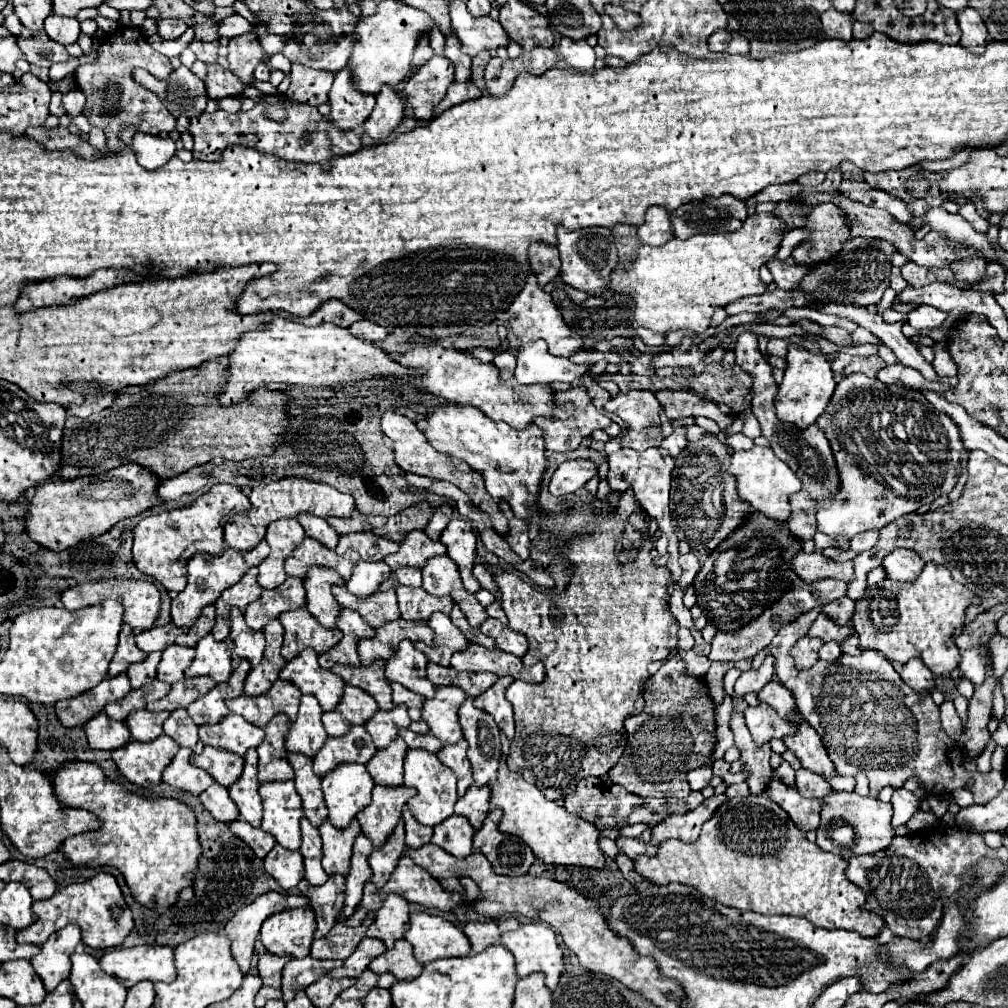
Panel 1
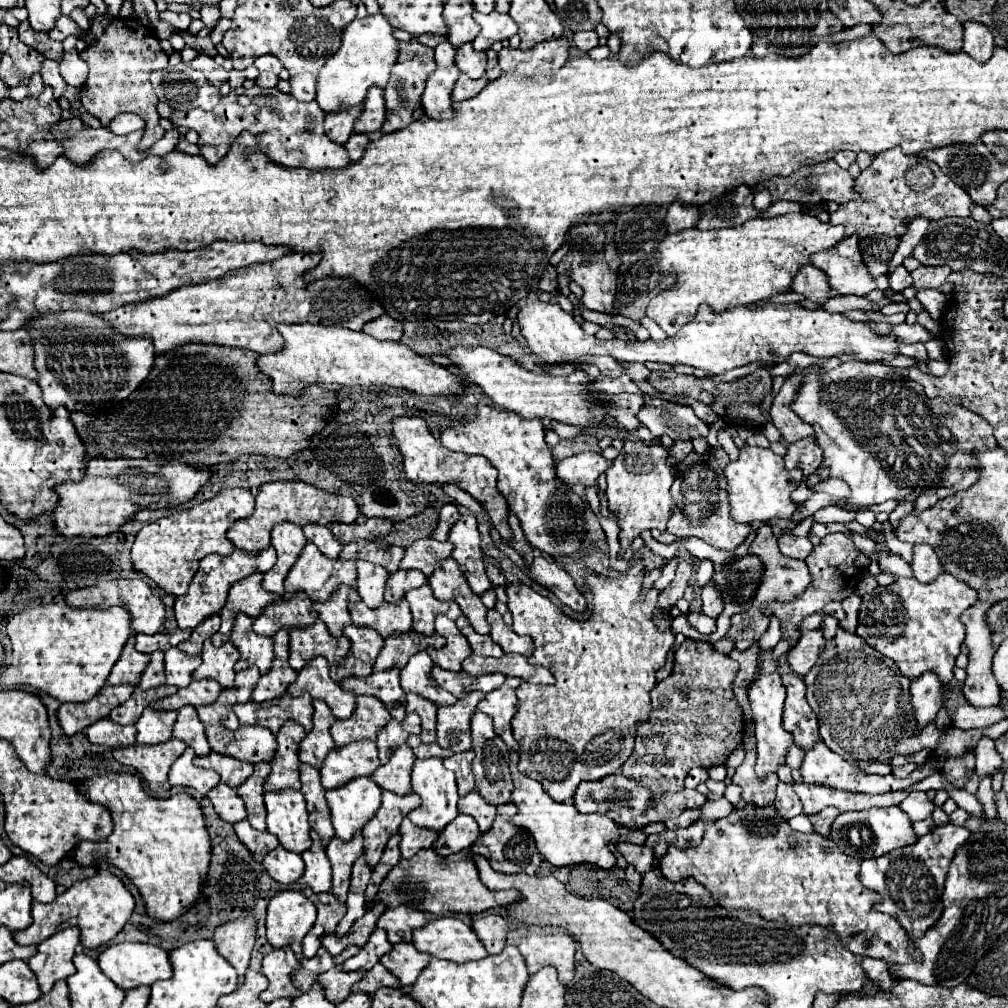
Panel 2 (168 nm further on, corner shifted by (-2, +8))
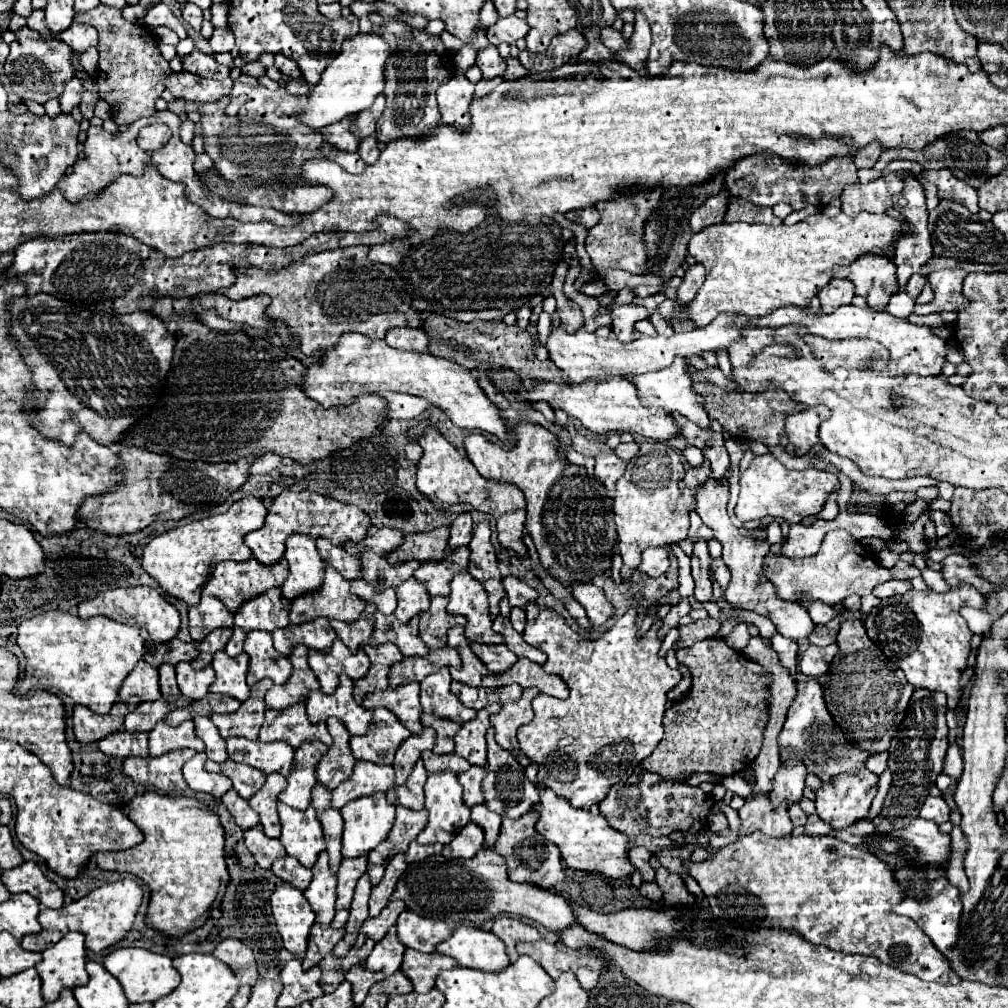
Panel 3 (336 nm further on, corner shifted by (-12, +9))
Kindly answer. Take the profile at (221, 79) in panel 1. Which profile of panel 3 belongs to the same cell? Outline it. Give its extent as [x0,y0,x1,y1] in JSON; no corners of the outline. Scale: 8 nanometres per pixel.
[183,50,231,80]

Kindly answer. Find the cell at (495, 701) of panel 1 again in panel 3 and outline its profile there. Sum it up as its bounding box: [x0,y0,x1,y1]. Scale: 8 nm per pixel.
[491,688,539,766]

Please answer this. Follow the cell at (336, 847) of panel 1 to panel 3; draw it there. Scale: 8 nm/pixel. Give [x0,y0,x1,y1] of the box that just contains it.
[333,856,367,928]

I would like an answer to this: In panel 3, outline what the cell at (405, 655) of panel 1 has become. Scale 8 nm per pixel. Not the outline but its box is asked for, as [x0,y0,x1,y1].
[421,666,475,722]

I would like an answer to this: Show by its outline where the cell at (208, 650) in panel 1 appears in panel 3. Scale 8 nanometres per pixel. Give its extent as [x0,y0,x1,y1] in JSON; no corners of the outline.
[209,650,249,700]

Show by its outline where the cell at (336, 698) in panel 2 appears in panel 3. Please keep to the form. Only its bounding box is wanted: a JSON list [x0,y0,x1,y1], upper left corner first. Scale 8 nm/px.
[305,674,373,734]

